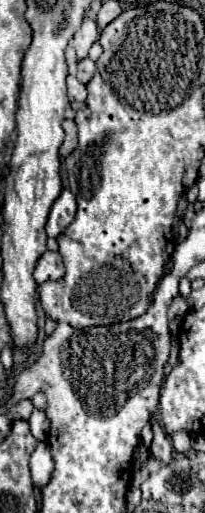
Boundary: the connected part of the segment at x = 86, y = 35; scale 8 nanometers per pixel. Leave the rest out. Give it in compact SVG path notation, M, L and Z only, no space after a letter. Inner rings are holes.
M85 17L83 23L81 23L81 27L79 27L79 31L75 31L75 35L73 35L73 47L77 51L77 59L87 57L87 51L97 41L97 37L99 37L97 23L93 19Z

